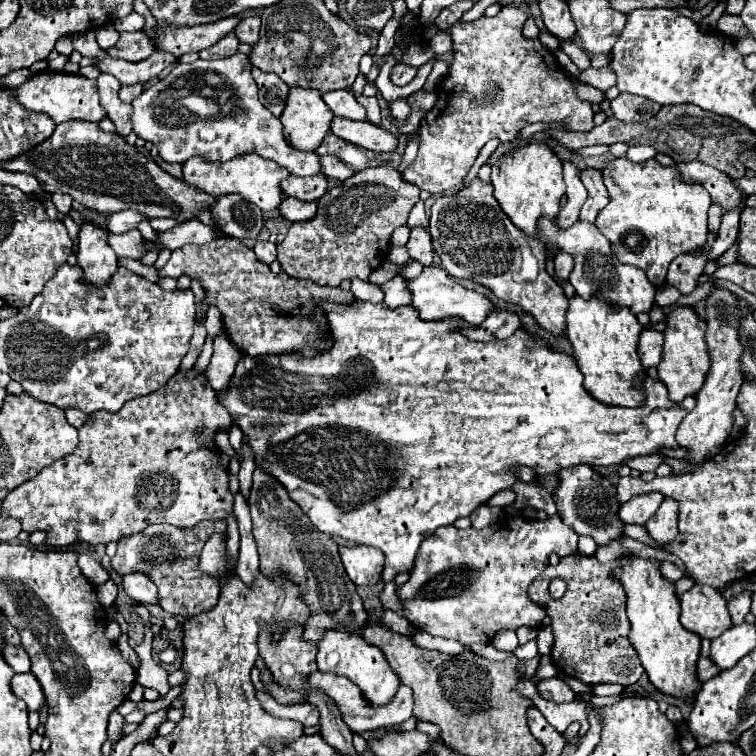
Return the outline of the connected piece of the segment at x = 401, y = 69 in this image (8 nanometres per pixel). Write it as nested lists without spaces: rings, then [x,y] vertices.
[[[395,65],[393,69],[391,69],[391,81],[395,83],[395,85],[407,85],[407,83],[411,83],[413,81],[413,77],[417,75],[417,69],[413,69],[411,65]]]

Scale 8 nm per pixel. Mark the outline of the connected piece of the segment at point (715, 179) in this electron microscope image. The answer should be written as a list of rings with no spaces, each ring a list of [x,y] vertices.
[[[701,161],[679,163],[677,169],[685,181],[701,183],[709,191],[713,203],[721,205],[723,211],[731,211],[743,203],[745,193],[737,193],[737,185],[733,185],[733,179],[727,173],[721,173],[711,165],[701,165]]]

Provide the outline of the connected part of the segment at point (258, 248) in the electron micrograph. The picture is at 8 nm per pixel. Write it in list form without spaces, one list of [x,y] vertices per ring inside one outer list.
[[[257,241],[255,247],[253,247],[253,251],[255,251],[257,259],[263,261],[263,263],[267,263],[267,265],[273,263],[275,261],[275,255],[277,255],[275,243],[271,243],[271,241]]]

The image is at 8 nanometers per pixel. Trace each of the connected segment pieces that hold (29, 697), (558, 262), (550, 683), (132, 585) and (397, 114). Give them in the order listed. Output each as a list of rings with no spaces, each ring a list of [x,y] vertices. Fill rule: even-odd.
[[[33,673],[15,675],[11,681],[11,689],[19,699],[23,699],[27,703],[29,711],[39,711],[45,705],[45,693],[43,693],[37,677],[33,677]]]
[[[559,251],[555,255],[555,277],[557,279],[569,279],[571,269],[573,269],[573,257],[569,253]]]
[[[543,679],[537,685],[537,691],[541,693],[543,699],[547,701],[557,701],[557,703],[569,703],[573,699],[573,691],[567,683],[563,683],[561,679]]]
[[[141,573],[125,575],[123,587],[125,587],[127,595],[133,597],[133,601],[143,603],[143,605],[157,605],[157,587],[153,585],[153,581],[149,581],[149,577],[145,577]]]
[[[399,97],[399,99],[391,101],[391,103],[389,103],[389,109],[391,109],[391,115],[393,115],[399,123],[407,121],[407,117],[411,115],[411,105],[409,105],[409,99],[407,99],[407,97]]]

